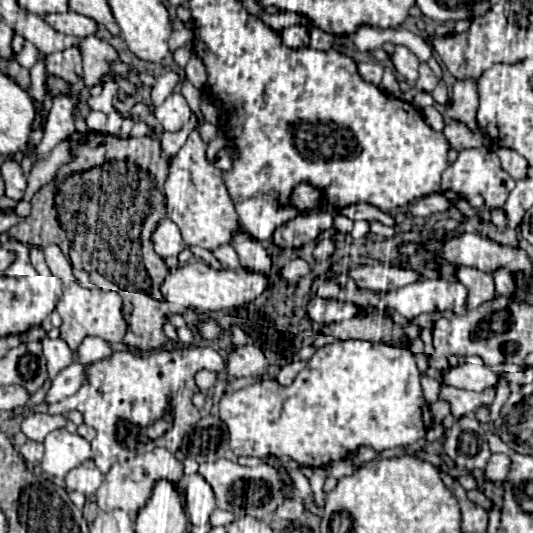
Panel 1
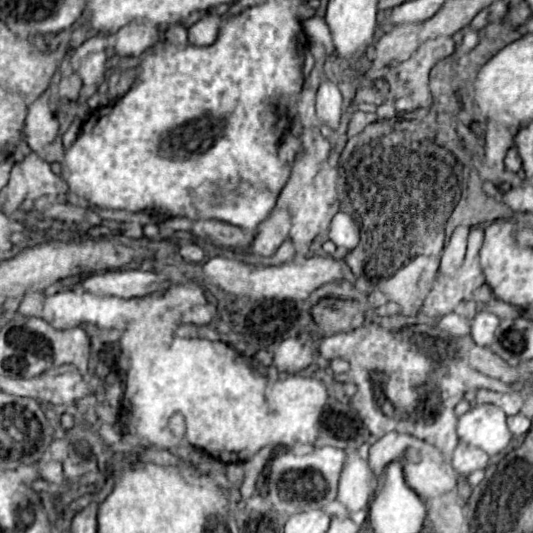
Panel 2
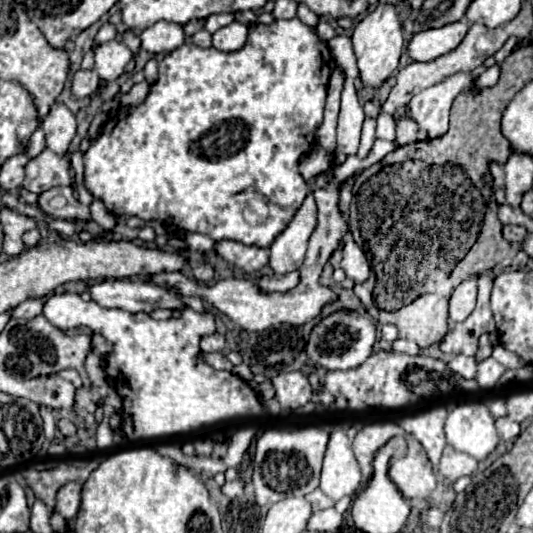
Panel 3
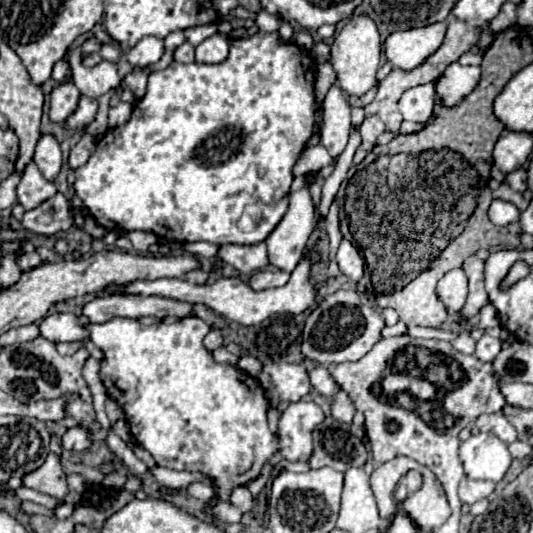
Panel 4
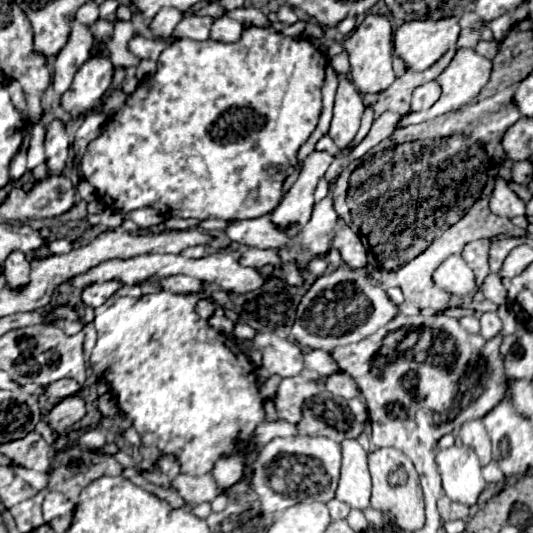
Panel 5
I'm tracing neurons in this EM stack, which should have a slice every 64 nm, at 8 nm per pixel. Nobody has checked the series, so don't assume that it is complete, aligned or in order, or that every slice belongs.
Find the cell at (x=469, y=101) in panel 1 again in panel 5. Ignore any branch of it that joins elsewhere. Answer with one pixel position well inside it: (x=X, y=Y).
(x=55, y=143)

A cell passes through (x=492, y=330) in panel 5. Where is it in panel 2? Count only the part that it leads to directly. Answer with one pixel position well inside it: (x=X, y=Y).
(x=482, y=325)

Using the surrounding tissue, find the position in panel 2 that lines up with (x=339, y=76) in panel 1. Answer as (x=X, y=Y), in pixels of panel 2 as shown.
(x=161, y=80)

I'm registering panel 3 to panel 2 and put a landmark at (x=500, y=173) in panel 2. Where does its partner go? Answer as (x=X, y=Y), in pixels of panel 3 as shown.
(x=516, y=218)

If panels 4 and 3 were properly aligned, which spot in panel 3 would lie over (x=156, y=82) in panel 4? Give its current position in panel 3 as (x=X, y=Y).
(x=171, y=64)

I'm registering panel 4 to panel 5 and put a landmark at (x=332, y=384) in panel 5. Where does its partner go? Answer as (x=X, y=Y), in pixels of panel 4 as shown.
(x=332, y=407)

